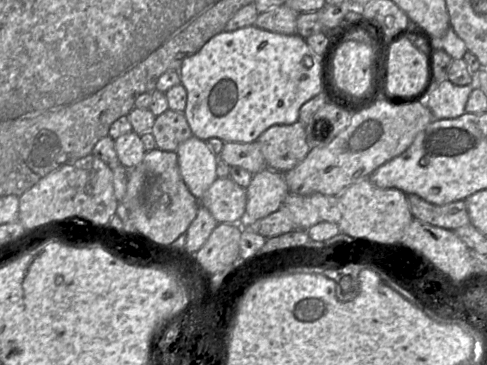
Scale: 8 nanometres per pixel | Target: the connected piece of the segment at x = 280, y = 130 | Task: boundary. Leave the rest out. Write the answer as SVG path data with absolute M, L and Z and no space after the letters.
M300 121L273 125L259 136L257 142L266 166L280 173L295 168L310 151L306 127Z

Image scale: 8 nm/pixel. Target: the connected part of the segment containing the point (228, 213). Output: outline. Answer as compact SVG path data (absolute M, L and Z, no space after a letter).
M230 177L217 178L199 202L218 223L239 224L245 219L246 189Z

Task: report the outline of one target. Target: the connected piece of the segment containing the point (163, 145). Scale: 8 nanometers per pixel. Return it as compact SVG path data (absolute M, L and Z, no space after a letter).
M168 109L156 117L152 127L157 148L176 152L179 145L193 136L184 112Z

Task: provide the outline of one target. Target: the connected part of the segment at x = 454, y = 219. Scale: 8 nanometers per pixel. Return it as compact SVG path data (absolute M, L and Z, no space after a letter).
M407 195L407 198L414 219L448 230L455 230L470 224L464 200L438 206L417 195Z

